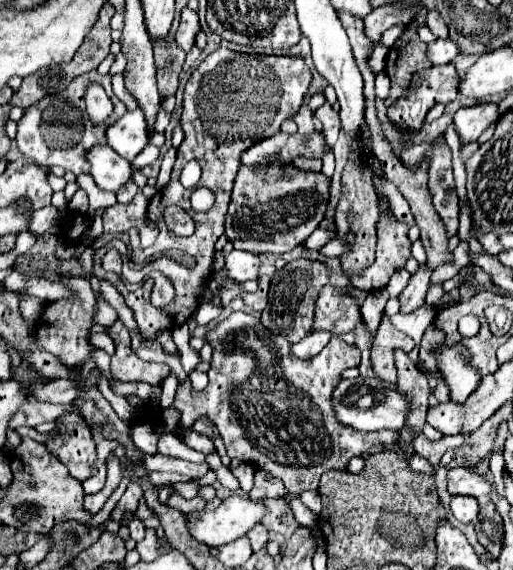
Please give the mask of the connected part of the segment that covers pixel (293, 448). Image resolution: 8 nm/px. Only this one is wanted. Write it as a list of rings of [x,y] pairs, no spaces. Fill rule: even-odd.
[[[239,311],[209,329],[205,339],[213,347],[211,369],[207,373],[209,385],[203,391],[177,387],[173,405],[181,411],[179,423],[191,427],[195,419],[207,415],[217,425],[231,459],[255,463],[259,469],[281,479],[289,493],[317,491],[325,471],[343,471],[351,457],[369,451],[377,443],[391,447],[397,441],[397,431],[361,433],[337,423],[331,409],[331,393],[341,381],[341,373],[349,367],[359,367],[361,359],[359,349],[347,345],[341,337],[331,337],[317,357],[305,361],[293,355],[285,337],[269,333],[257,317]],[[225,341],[243,341],[243,349],[231,349],[231,343]],[[277,411],[297,411],[297,417],[291,423],[283,423],[277,421]],[[261,415],[271,415],[267,429],[259,429]]]

